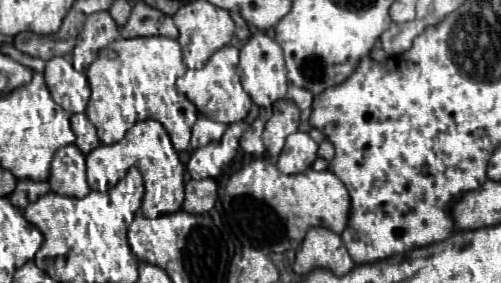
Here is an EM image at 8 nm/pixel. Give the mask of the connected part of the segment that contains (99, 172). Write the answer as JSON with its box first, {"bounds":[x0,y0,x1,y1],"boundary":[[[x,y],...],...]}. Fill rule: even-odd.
{"bounds":[87,120,185,218],"boundary":[[[143,120],[137,122],[133,128],[127,130],[125,138],[115,144],[101,144],[93,152],[87,154],[87,182],[91,190],[107,192],[111,190],[131,166],[137,166],[143,180],[145,180],[145,196],[143,196],[143,216],[157,218],[159,214],[179,212],[185,198],[185,166],[173,148],[169,134],[157,120]]]}

